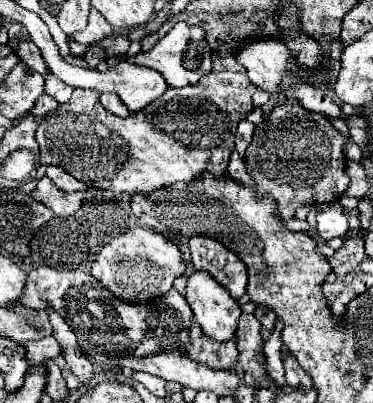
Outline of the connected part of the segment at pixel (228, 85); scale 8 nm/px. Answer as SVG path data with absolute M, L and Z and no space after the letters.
M220 41L220 45L222 47L214 51L212 57L212 71L206 73L196 85L188 85L182 89L170 87L158 101L152 101L144 109L130 113L126 119L108 113L100 105L96 91L74 89L70 101L58 105L58 109L42 117L38 125L36 141L40 145L40 163L62 167L86 185L128 195L148 195L164 185L172 185L178 181L190 183L196 175L200 175L200 171L224 175L228 159L234 151L236 127L252 111L252 93L256 91L256 87L252 85L252 81L248 81L248 75L244 73L244 69L240 69L234 55L224 47L224 41Z

